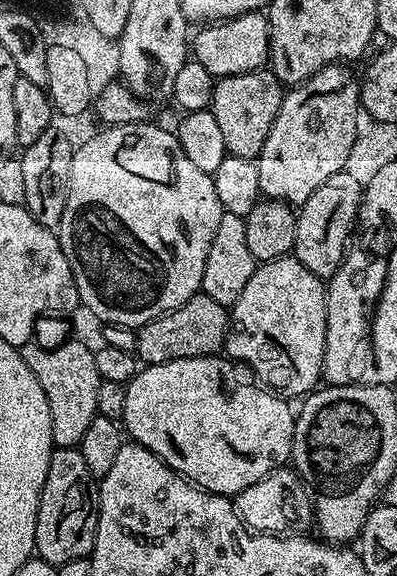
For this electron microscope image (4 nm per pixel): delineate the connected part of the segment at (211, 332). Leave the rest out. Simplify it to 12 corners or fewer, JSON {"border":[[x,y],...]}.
{"border":[[200,292],[138,327],[149,366],[224,349],[228,307]]}

